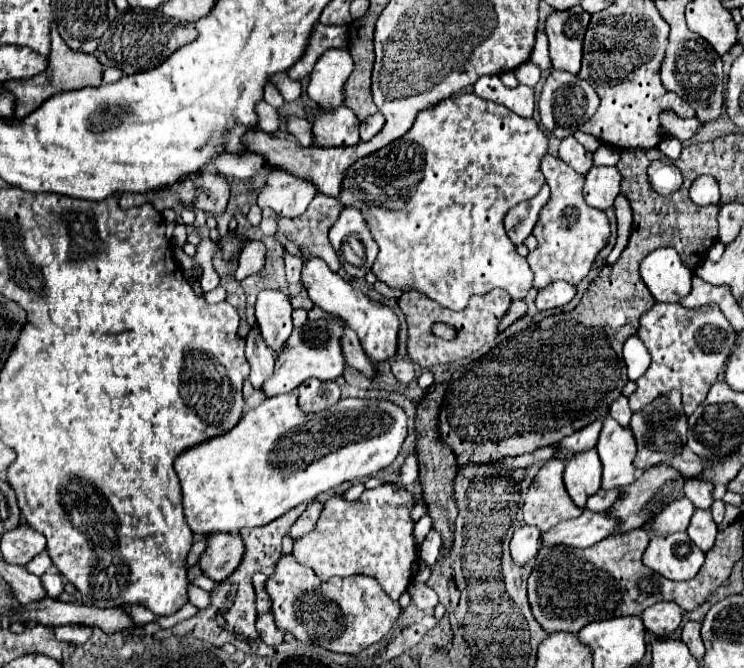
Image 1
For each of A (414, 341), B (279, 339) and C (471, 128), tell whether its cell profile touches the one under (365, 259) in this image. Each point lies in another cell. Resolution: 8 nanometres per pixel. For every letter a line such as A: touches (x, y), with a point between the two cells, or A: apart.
A: apart
B: apart
C: touches (369, 229)

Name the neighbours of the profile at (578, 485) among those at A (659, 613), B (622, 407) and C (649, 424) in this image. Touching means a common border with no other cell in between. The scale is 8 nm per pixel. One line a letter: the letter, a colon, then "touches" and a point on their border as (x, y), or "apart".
A: apart
B: apart
C: apart

